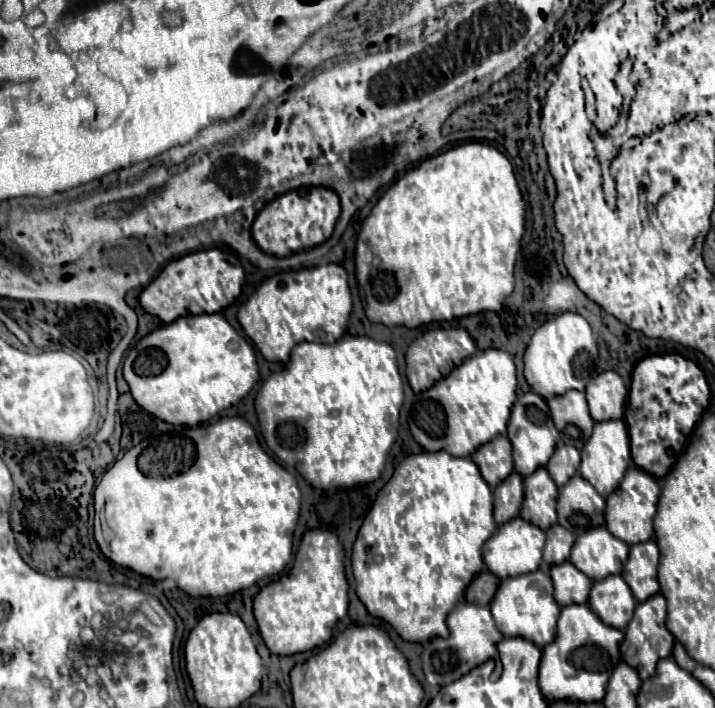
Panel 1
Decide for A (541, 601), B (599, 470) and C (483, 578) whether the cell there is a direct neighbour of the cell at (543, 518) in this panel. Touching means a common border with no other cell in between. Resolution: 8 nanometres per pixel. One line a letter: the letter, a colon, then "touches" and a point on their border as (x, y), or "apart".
A: apart
B: apart
C: apart

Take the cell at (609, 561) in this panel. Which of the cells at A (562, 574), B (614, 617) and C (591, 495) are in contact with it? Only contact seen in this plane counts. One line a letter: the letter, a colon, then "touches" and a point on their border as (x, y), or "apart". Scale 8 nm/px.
A: touches (579, 570)
B: touches (607, 576)
C: touches (590, 529)

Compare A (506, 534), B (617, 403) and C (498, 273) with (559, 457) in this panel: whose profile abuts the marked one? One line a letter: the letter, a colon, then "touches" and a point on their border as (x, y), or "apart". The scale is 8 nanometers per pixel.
A: apart
B: apart
C: apart

